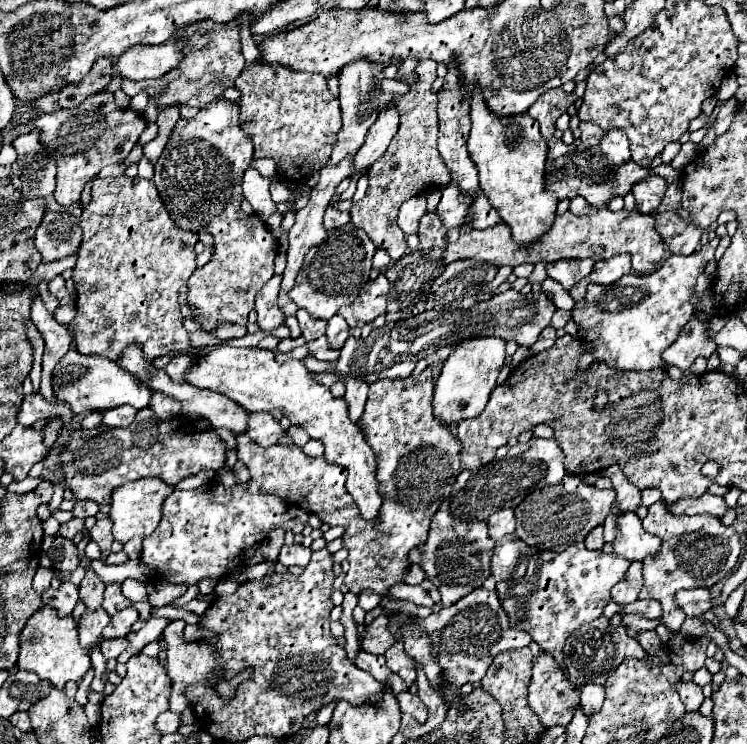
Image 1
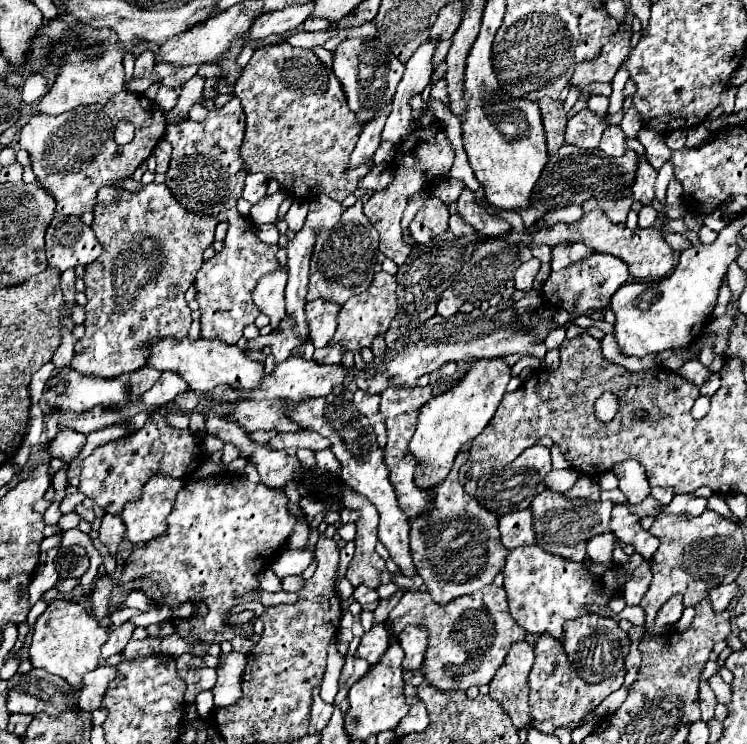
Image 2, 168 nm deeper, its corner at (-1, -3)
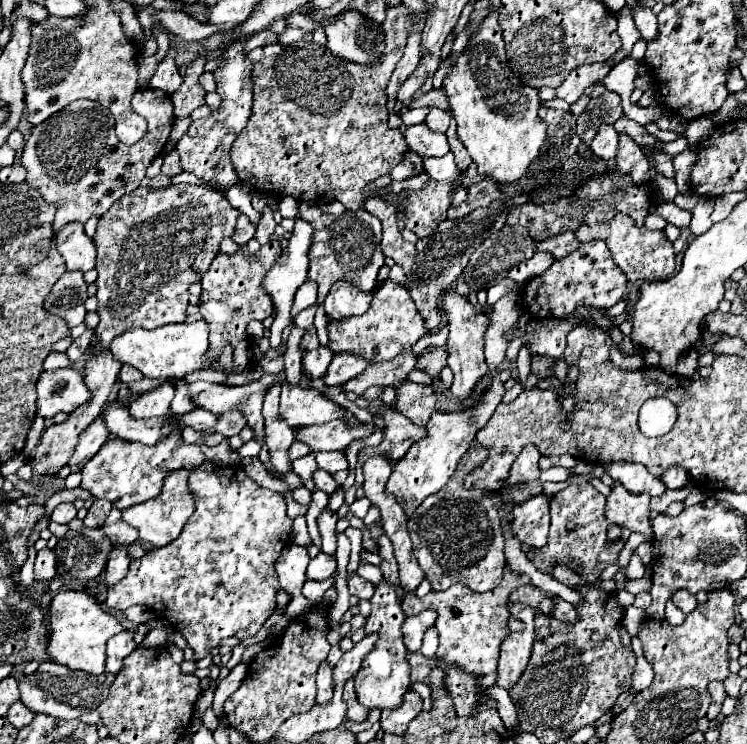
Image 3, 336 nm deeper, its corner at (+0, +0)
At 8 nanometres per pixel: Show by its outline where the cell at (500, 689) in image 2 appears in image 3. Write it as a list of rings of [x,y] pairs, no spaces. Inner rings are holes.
[[[510,602],[508,607],[512,616],[523,619],[525,628],[521,632],[511,632],[501,644],[497,686],[505,688],[505,690],[509,690],[511,684],[515,684],[519,680],[519,676],[523,674],[535,640],[534,610],[529,606]]]

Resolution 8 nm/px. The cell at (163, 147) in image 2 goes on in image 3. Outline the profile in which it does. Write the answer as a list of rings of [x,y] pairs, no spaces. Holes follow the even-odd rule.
[[[175,150],[165,156],[165,162],[163,162],[161,172],[167,174],[167,176],[175,176],[175,174],[181,174],[181,172],[183,172],[183,168],[181,168],[181,164],[179,164],[179,154],[177,154]]]

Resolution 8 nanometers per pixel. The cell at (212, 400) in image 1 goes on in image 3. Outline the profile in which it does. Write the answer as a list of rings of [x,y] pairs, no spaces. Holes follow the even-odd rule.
[[[283,384],[281,392],[281,418],[291,426],[311,426],[311,424],[327,424],[335,418],[343,418],[343,406],[335,404],[319,390],[299,388]]]

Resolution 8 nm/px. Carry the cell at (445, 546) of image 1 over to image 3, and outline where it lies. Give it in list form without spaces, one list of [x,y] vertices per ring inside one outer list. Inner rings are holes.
[[[471,448],[457,464],[455,474],[435,496],[423,500],[423,504],[409,518],[407,530],[413,540],[413,552],[431,582],[433,590],[447,590],[461,582],[475,592],[489,592],[501,582],[505,566],[505,538],[499,512],[489,492],[467,490],[465,476],[487,460],[485,448]]]

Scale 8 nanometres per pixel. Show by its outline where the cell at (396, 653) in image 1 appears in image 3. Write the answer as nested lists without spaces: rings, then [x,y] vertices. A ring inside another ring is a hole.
[[[423,610],[415,616],[405,618],[403,622],[403,636],[405,636],[405,646],[409,652],[417,652],[421,648],[423,634],[427,628],[435,624],[435,610]]]

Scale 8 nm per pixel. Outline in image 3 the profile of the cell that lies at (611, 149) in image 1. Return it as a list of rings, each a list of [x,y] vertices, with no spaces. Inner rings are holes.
[[[603,126],[599,128],[595,140],[591,142],[591,150],[593,154],[597,154],[603,160],[615,158],[615,150],[617,150],[617,132],[613,126]]]

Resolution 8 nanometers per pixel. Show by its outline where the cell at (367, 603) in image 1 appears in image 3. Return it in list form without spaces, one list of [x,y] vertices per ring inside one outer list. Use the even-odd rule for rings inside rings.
[[[353,572],[351,576],[349,576],[349,592],[353,594],[353,596],[357,596],[357,598],[365,598],[365,600],[371,600],[371,596],[373,596],[373,590],[375,590],[375,586],[369,582],[369,580],[363,580],[357,572]]]

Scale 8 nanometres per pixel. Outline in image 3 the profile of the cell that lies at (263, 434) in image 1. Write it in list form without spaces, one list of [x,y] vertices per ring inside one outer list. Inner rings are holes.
[[[333,420],[321,426],[305,426],[297,432],[297,440],[305,442],[313,452],[345,450],[353,440],[367,438],[375,432],[373,424],[349,426],[347,420]]]

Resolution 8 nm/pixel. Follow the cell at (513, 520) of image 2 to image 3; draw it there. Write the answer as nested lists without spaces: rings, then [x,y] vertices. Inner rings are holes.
[[[533,496],[531,500],[513,508],[515,520],[513,530],[517,538],[533,548],[541,548],[547,544],[547,534],[551,526],[549,516],[549,500],[545,496]]]

